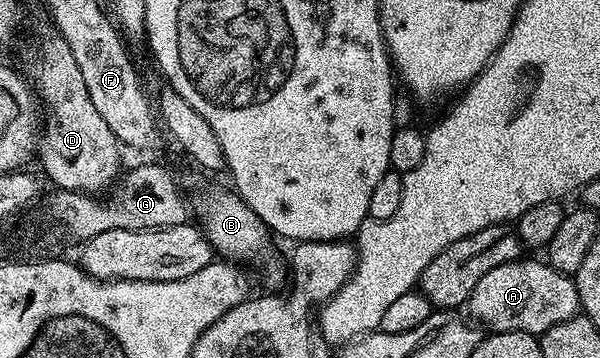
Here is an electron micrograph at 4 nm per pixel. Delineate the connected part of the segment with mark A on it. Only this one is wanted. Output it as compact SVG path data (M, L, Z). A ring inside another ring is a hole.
M523 256L517 262L505 262L500 264L500 268L492 268L492 272L487 272L480 279L480 284L476 284L468 303L468 311L471 314L469 317L479 327L490 332L519 330L525 334L541 336L548 328L579 313L578 289L573 277L561 274L545 260L533 262L529 257Z

